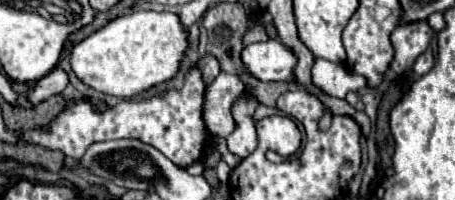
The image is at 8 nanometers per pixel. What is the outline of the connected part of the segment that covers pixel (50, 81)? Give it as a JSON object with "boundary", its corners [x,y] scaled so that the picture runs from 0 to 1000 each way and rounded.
{"boundary":[[[121,340],[112,350],[103,380],[95,380],[90,400],[77,410],[73,450],[59,460],[59,500],[68,520],[90,520],[95,500],[103,500],[108,480],[121,480],[121,470],[134,470],[143,450],[143,430],[152,420],[152,370]]]}

